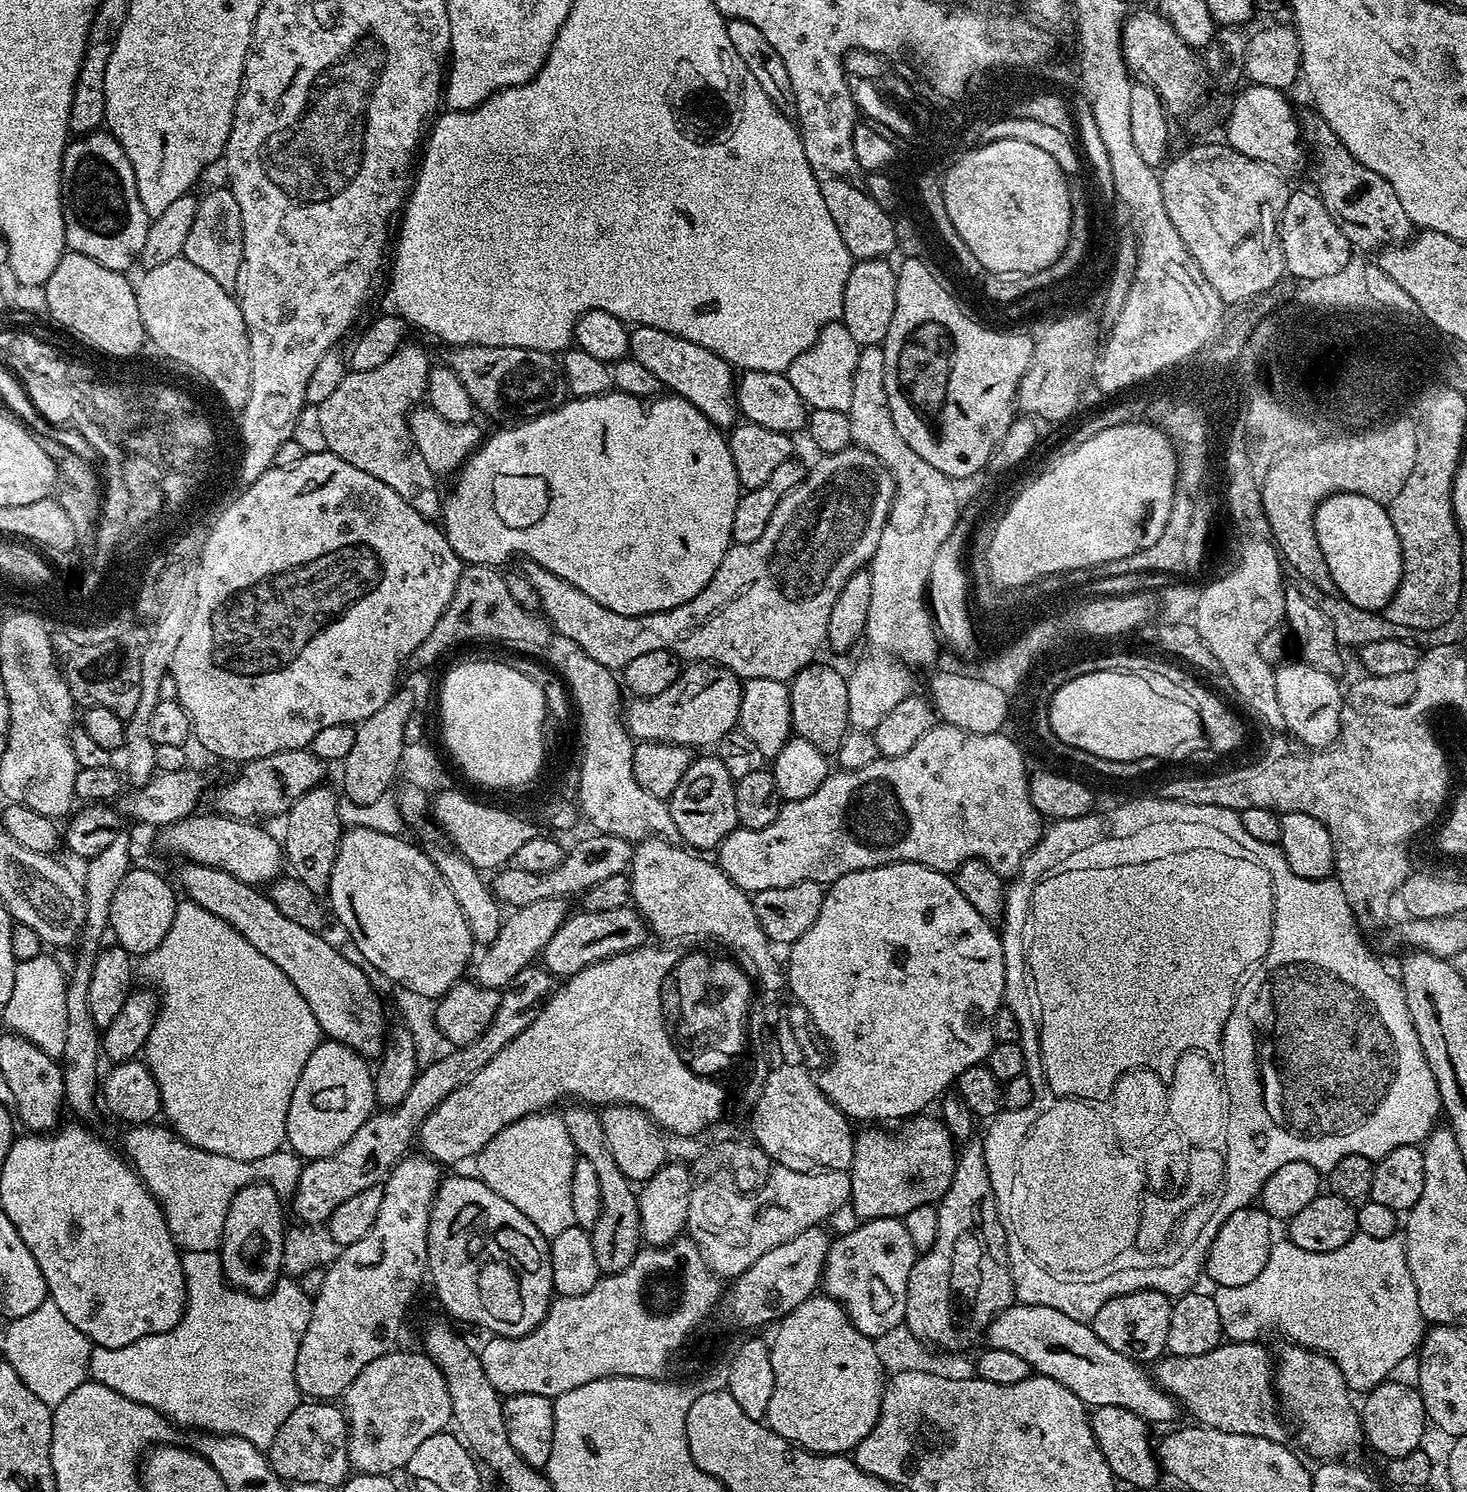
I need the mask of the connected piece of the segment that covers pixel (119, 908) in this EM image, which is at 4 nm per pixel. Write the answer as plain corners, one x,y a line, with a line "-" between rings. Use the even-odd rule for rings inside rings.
139,866
129,868
126,878
118,882
118,890
114,890
114,898
110,902
108,928
111,935
112,932
116,935
115,943
124,948
129,956
144,956
154,951
162,938
166,938
166,930
170,930
170,922
174,922
178,903
178,892
173,888
158,873

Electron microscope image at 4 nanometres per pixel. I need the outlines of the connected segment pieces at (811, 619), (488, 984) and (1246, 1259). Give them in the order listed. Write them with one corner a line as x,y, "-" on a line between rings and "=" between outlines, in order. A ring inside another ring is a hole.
850,446
846,450
830,452
819,457
816,465
808,468
806,478
790,494
778,502
762,538
749,544
733,544
726,550
714,578
694,599
674,610
655,612
649,616
627,616
606,610
590,594
582,594
570,582
558,578
550,570
528,562
523,575
534,590
538,590
543,615
557,633
572,644
577,644
583,655
613,670
623,670
650,650
673,652
684,662
711,662
739,676
741,681
754,678
791,681
806,665
817,659
816,651
828,639
828,619
834,598
846,582
871,561
878,550
884,523
892,505
894,485
892,473
865,448
=
563,896
558,898
542,898
542,902
530,902
530,906
522,906
521,908
509,911
506,919
501,923
498,932
498,938
492,944
487,945
483,949
484,952
474,964
474,972
476,968
475,983
480,984
484,988
495,988
503,990
511,984
514,978
518,978
518,974
522,974
522,970
526,970
533,963
532,960
543,953
544,947
550,942
550,938
554,938
554,934
570,915
568,909
569,901
=
1249,1206
1234,1210
1226,1222
1218,1230
1212,1245
1208,1247
1208,1255
1203,1271
1221,1289
1230,1286
1246,1286
1246,1282
1254,1282
1258,1274
1262,1274
1262,1266
1266,1266
1266,1258
1274,1243
1272,1228
1274,1221
1263,1207

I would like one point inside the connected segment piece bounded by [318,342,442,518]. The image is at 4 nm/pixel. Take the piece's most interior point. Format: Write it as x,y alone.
365,422

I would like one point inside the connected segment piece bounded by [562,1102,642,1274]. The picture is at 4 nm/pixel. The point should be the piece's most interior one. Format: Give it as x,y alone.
616,1239

